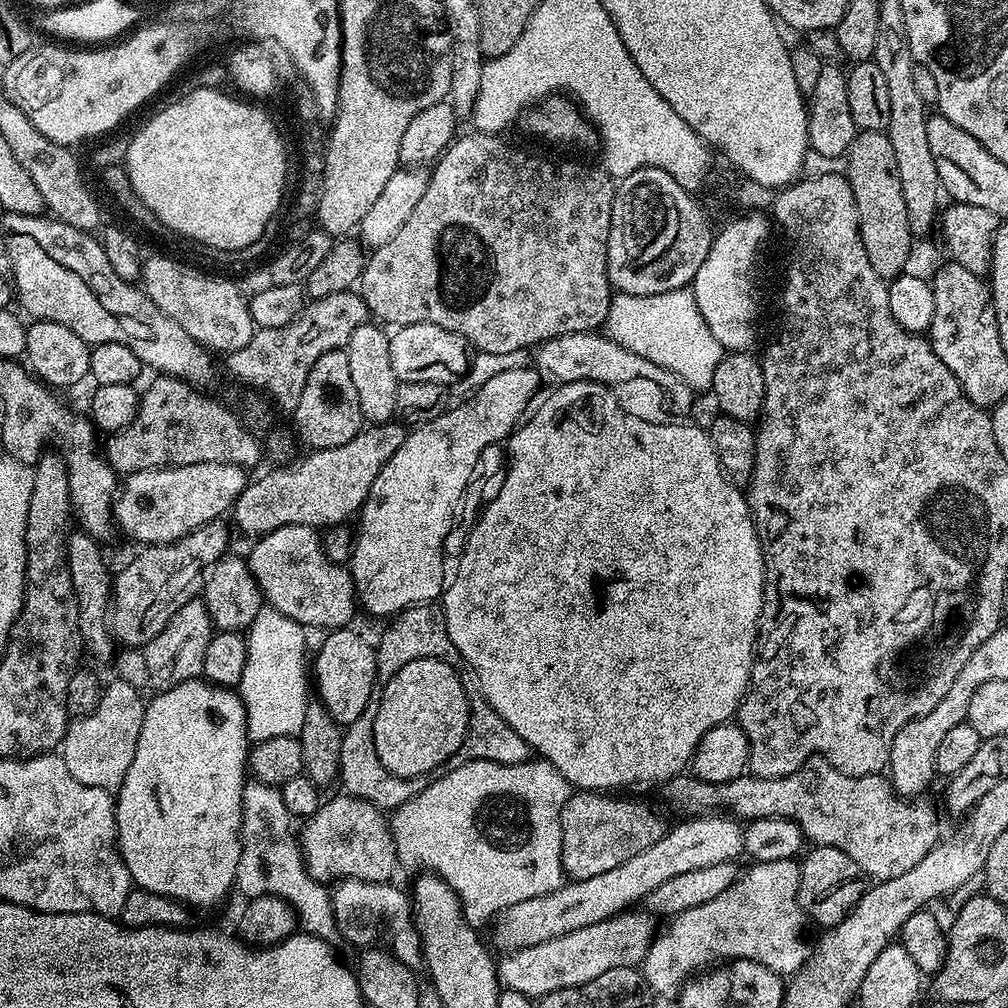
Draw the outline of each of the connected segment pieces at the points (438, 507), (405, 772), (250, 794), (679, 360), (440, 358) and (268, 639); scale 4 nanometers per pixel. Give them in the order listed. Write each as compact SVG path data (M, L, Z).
M535 367L519 368L518 370L502 370L502 374L494 374L494 378L490 378L490 382L486 382L486 386L482 386L478 391L472 393L463 402L457 406L449 407L447 412L443 412L438 418L434 418L430 422L413 427L407 433L402 446L398 450L394 450L394 456L381 469L374 480L374 484L370 488L369 496L358 511L358 519L360 525L354 528L354 554L350 571L352 573L352 584L356 588L356 598L361 609L364 608L372 616L388 616L395 617L397 614L411 608L413 604L426 604L436 602L441 599L442 593L446 587L446 576L444 580L444 543L448 540L448 531L452 528L452 519L456 516L456 507L460 504L460 499L464 496L464 491L468 488L468 483L472 480L472 471L476 468L476 463L480 460L480 455L487 450L491 444L507 441L511 437L514 429L521 423L522 417L529 411L528 403L532 400L532 395L540 388L541 373Z
M414 658L414 662L406 662L406 666L399 668L389 680L383 681L374 704L374 750L378 750L378 758L382 766L390 770L390 774L416 780L427 772L435 773L443 769L449 763L447 760L459 753L468 733L472 706L470 692L464 689L456 666L455 663L438 658Z
M259 782L245 783L242 794L242 826L240 827L240 861L235 887L244 898L277 896L296 912L299 927L309 936L335 941L340 936L334 918L332 893L321 881L314 879L304 864L304 854L298 850L298 828L294 817L282 802L280 788Z
M688 288L649 296L613 295L606 335L618 346L646 358L646 362L654 362L681 376L693 390L711 389L714 370L718 370L718 362L726 354L718 338L710 334L710 326L706 326L706 318L702 318L698 302Z
M405 324L391 333L390 366L394 366L397 381L438 382L450 386L466 374L469 363L468 339L437 324Z
M261 606L252 627L247 629L246 670L242 670L238 691L246 710L249 741L296 736L302 726L308 688L310 692L310 672L304 669L304 632L305 625L267 606Z

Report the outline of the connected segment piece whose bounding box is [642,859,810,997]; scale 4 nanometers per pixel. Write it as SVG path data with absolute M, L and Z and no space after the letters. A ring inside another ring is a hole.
M795 859L783 860L782 862L762 862L761 864L753 863L752 869L741 871L740 876L734 884L731 884L726 890L722 890L722 894L718 894L718 898L714 898L711 902L706 902L702 906L694 906L694 910L686 910L682 914L671 917L668 929L661 931L653 940L650 950L646 954L642 971L645 980L648 981L648 987L652 989L657 997L672 996L675 997L680 989L684 987L686 981L697 975L701 970L709 967L708 960L716 960L712 962L727 962L729 960L753 960L762 966L766 966L770 970L780 973L781 977L788 978L800 971L804 967L805 960L810 955L809 945L804 945L804 924L806 925L806 917L800 910L798 898L798 882L800 881L800 864Z

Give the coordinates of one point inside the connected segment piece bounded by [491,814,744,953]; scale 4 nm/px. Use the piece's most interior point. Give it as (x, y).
(695, 842)

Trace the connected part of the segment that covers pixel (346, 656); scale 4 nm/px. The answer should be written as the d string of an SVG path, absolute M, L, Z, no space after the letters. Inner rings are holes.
M349 626L329 631L316 656L316 672L314 668L314 688L320 691L318 699L342 726L353 724L360 715L369 711L378 688L375 647L371 643L368 645L367 638L359 636L354 629Z

